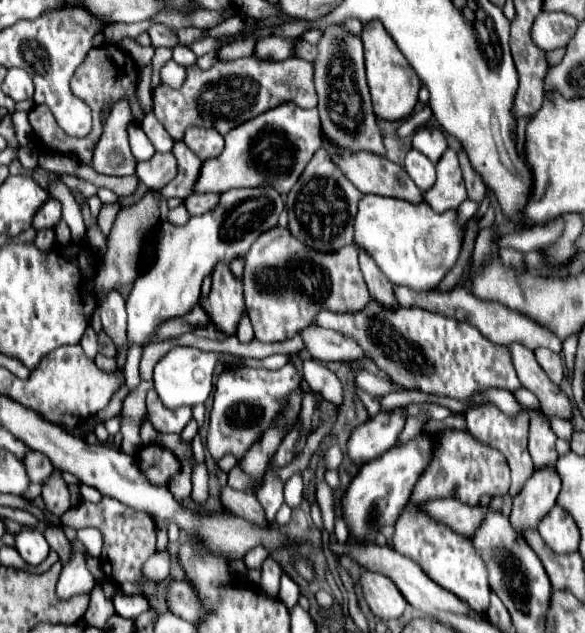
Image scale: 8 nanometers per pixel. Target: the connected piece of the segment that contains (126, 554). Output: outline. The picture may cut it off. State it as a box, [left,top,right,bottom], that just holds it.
[62,496,158,596]

